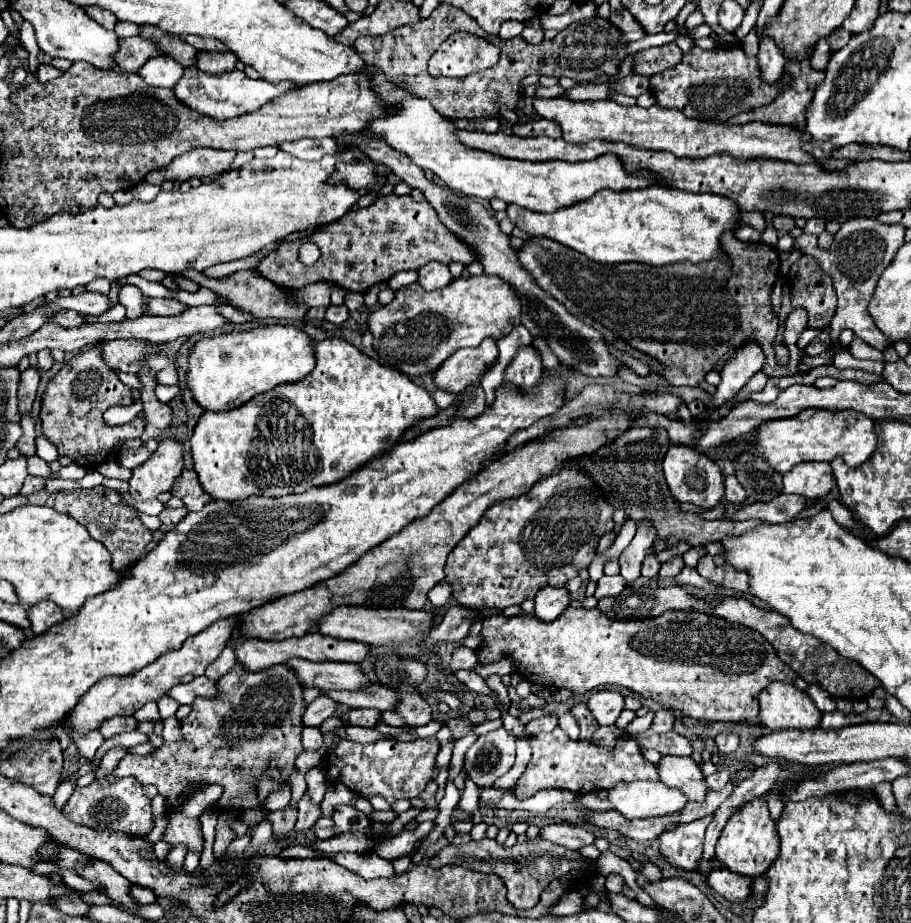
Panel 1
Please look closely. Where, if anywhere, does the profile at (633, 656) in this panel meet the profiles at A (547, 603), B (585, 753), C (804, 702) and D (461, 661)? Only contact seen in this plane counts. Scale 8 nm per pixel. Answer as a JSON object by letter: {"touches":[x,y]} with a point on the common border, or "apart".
{"A":{"touches":[552,620]},"B":"apart","C":{"touches":[764,688]},"D":{"touches":[477,656]}}

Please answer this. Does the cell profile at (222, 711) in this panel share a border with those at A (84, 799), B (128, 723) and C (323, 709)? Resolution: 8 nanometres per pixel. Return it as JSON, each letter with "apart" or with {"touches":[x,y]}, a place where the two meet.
{"A":{"touches":[128,776]},"B":"apart","C":{"touches":[303,715]}}

